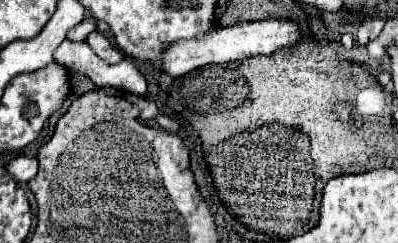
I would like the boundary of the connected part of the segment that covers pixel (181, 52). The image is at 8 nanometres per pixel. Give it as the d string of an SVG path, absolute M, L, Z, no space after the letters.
M285 19L237 23L231 27L215 25L209 31L195 35L193 39L179 39L169 47L165 47L161 55L161 71L171 77L179 77L209 63L229 63L229 61L243 61L255 55L271 55L281 47L289 47L297 43L301 35L303 31L293 21L285 21Z

